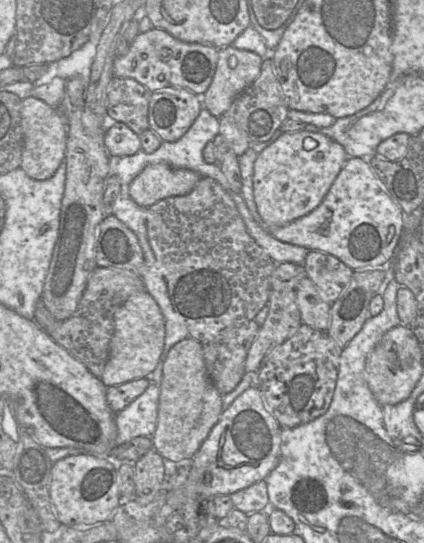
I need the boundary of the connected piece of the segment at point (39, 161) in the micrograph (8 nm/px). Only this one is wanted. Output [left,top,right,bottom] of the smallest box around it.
[20,97,67,180]

